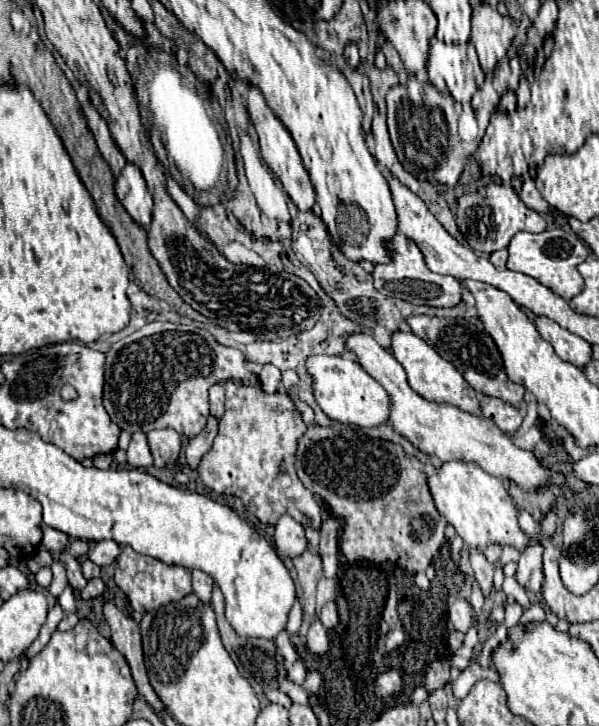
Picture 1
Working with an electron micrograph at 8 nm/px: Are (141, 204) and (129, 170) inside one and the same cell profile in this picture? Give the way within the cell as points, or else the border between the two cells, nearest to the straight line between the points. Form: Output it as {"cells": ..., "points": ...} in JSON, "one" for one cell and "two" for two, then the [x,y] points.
{"cells":"one","points":[[136,187]]}

